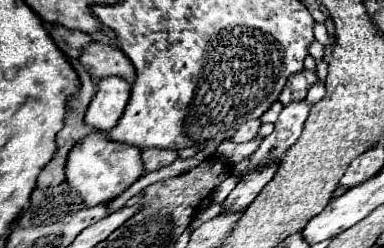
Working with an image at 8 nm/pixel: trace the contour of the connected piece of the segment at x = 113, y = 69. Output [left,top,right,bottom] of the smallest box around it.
[80,43,136,83]

